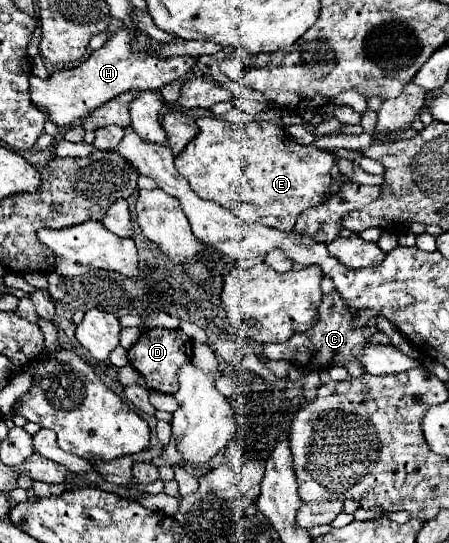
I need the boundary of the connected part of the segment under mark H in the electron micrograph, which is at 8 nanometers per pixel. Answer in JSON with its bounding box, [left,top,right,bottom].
[29,26,195,126]

